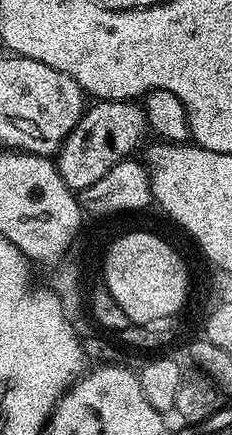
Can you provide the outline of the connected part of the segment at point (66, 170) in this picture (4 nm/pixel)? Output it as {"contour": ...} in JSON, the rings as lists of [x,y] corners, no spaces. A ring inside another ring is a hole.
{"contour":[[[137,101],[93,103],[94,107],[83,109],[82,119],[72,128],[72,132],[62,141],[56,155],[56,165],[64,184],[75,192],[87,190],[108,168],[120,164],[131,157],[134,149],[148,138],[146,114]]]}

